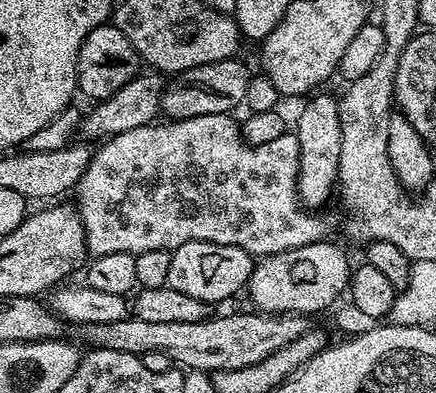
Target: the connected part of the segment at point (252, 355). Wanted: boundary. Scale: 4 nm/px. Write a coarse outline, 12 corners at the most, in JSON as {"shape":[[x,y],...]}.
{"shape":[[305,315],[80,324],[79,341],[213,374],[296,342]]}

